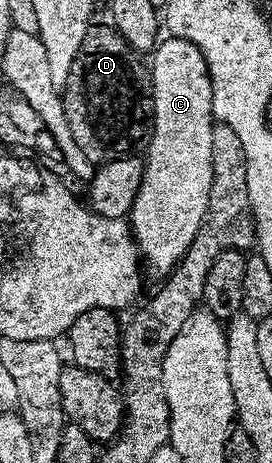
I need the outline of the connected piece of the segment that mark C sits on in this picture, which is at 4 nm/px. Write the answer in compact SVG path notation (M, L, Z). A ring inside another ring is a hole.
M164 37L150 58L155 121L146 143L143 179L133 200L129 225L142 261L146 265L148 262L159 276L166 276L195 243L209 204L209 184L213 180L213 88L206 56L189 40Z

